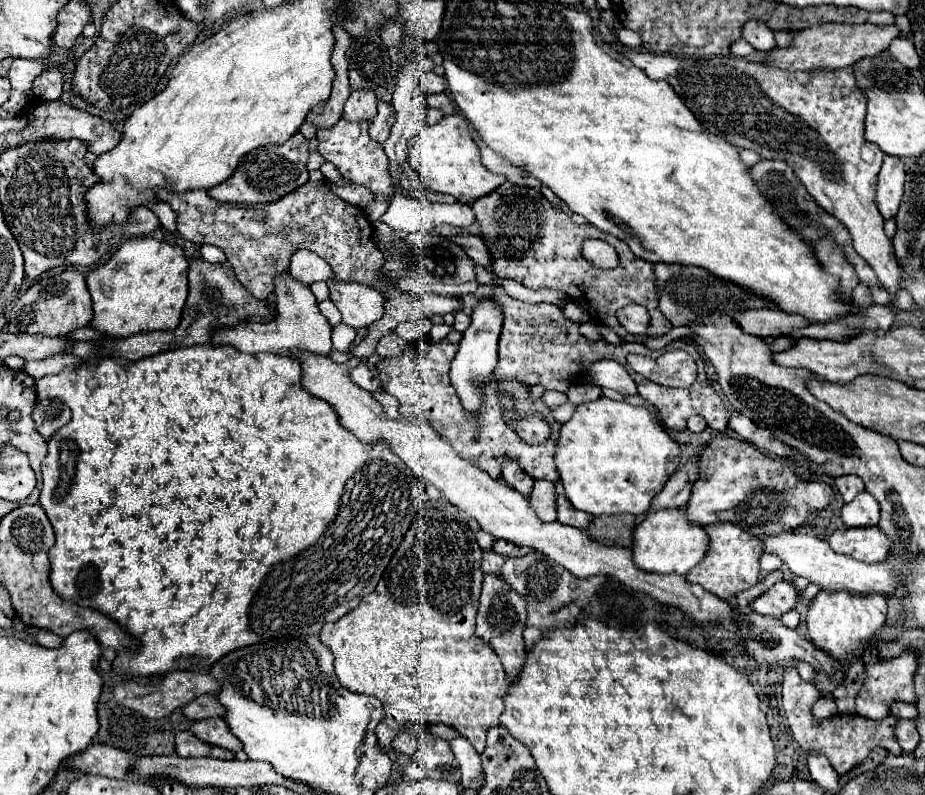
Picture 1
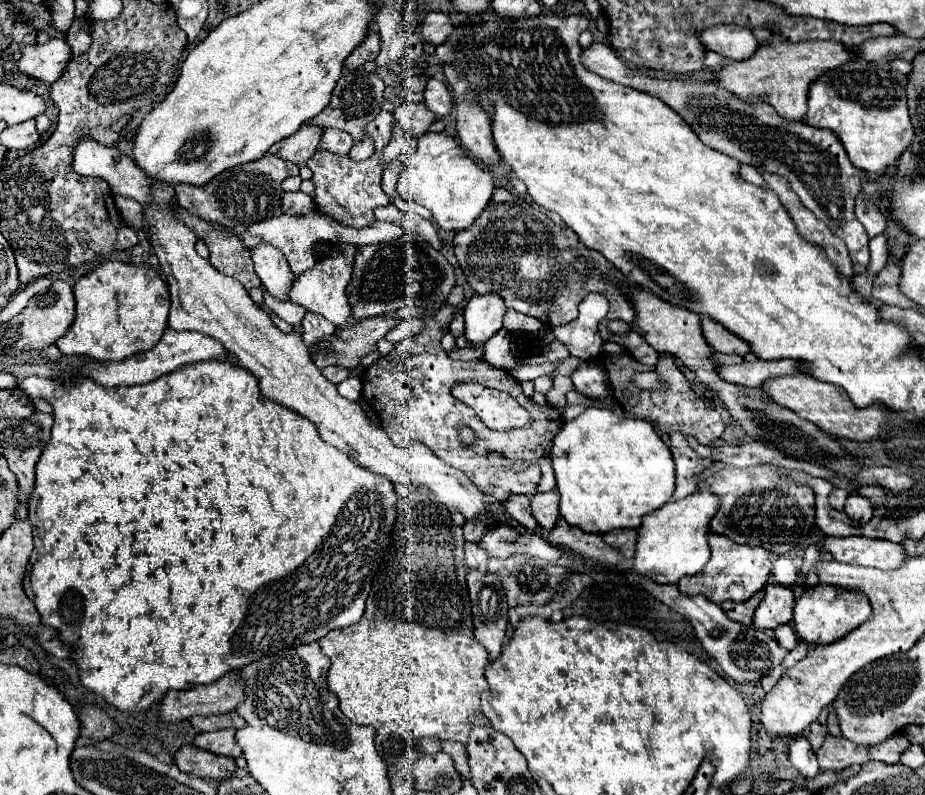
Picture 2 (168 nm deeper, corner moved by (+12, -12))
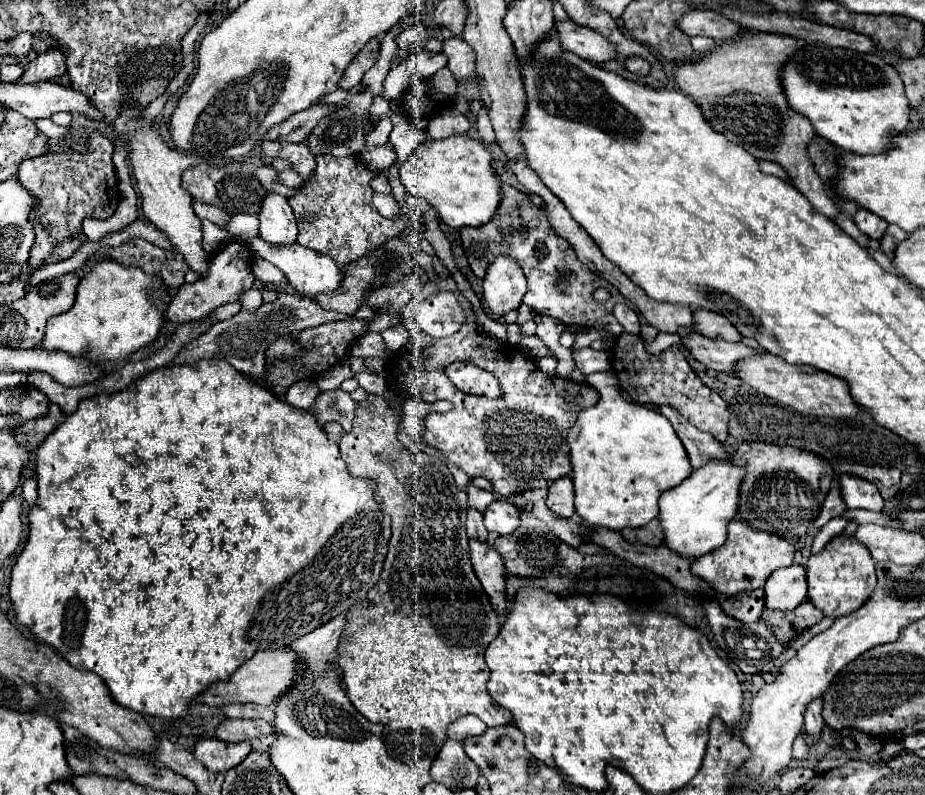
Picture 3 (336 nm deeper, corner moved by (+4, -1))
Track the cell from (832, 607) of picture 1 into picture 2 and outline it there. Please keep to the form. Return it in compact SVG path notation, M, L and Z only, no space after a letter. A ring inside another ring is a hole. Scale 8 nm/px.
M816 584L798 598L794 606L794 630L800 636L800 642L808 646L828 646L836 640L842 640L846 632L856 630L860 624L868 622L872 616L872 606L864 594L852 594L836 590L836 586Z

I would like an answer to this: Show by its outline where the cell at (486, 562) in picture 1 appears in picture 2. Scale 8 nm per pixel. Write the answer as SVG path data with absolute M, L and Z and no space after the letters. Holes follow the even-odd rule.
M466 544L466 564L470 568L487 572L488 562L489 556L484 550L480 550L478 544Z

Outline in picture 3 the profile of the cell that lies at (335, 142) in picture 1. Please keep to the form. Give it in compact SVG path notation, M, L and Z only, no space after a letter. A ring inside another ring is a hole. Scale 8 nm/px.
M322 155L316 161L318 167L304 183L304 189L290 197L296 217L302 217L302 213L316 213L316 221L298 223L298 243L330 255L340 265L340 271L344 271L348 263L356 261L356 257L364 257L364 253L370 253L376 249L376 245L384 245L388 237L396 237L406 225L398 223L396 219L384 219L378 211L374 211L370 205L374 193L370 179L374 173L368 171L358 157Z

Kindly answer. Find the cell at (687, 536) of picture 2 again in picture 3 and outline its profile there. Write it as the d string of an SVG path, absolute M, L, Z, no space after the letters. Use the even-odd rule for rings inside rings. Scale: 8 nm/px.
M712 459L700 469L692 471L692 475L678 487L662 493L658 517L664 527L664 545L690 559L700 559L702 555L724 545L726 527L738 513L738 495L744 475L746 469L734 465L730 459Z

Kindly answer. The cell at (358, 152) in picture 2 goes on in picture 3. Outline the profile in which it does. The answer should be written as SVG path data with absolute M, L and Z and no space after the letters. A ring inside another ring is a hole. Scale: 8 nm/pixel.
M376 147L372 151L366 151L362 155L362 163L366 169L370 169L372 173L382 173L386 171L390 165L394 165L396 161L396 153L390 147Z

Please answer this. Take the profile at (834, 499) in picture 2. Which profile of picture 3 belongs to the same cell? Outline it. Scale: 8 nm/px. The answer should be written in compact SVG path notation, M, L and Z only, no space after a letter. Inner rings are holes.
M832 487L830 493L828 493L828 497L826 497L824 509L820 511L820 517L816 517L816 521L814 521L814 527L820 529L820 527L826 525L832 517L842 515L844 511L846 511L846 505L844 505L844 501L842 501L842 495L840 495L838 487Z

